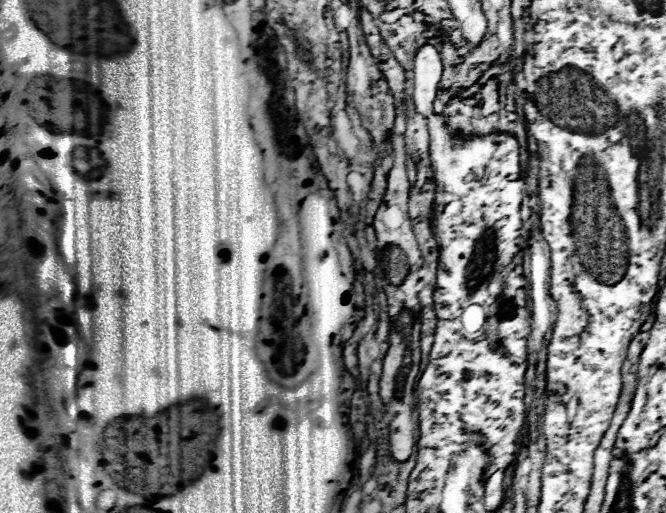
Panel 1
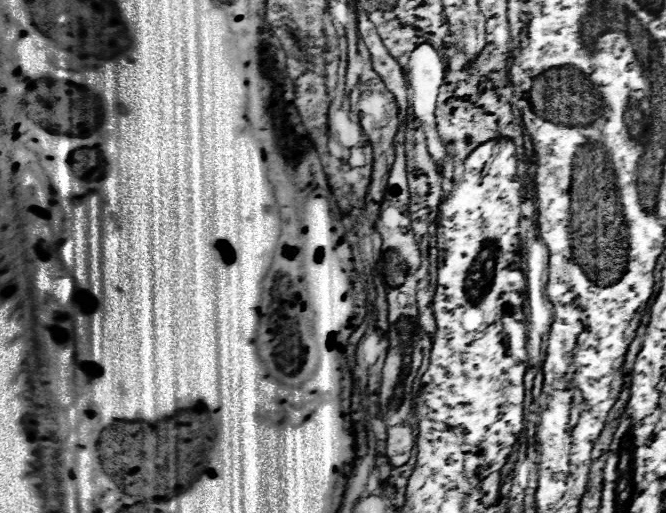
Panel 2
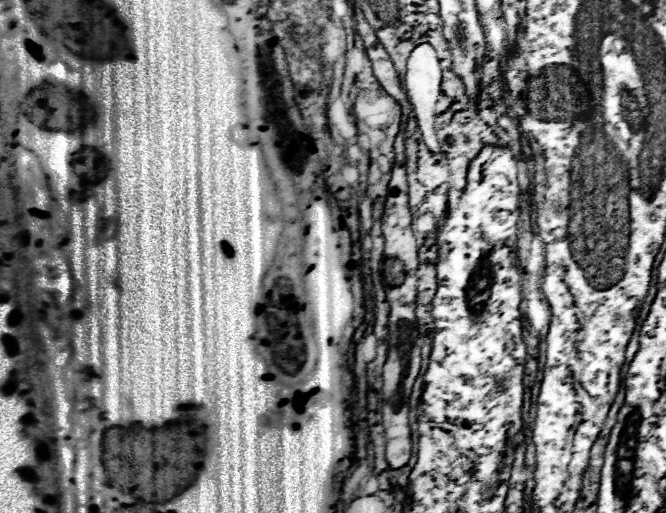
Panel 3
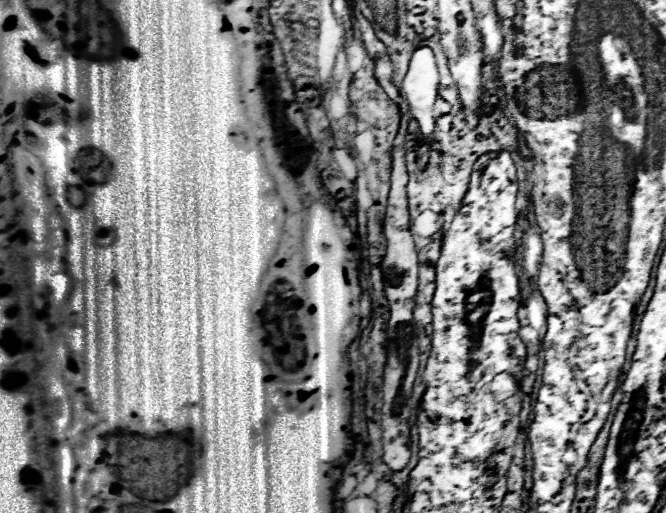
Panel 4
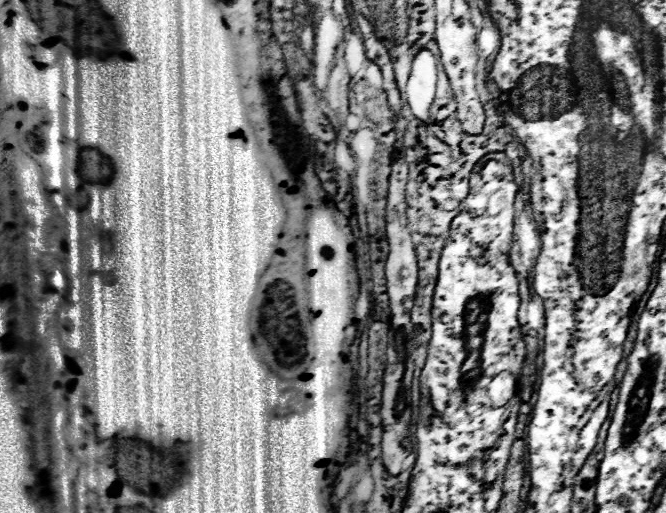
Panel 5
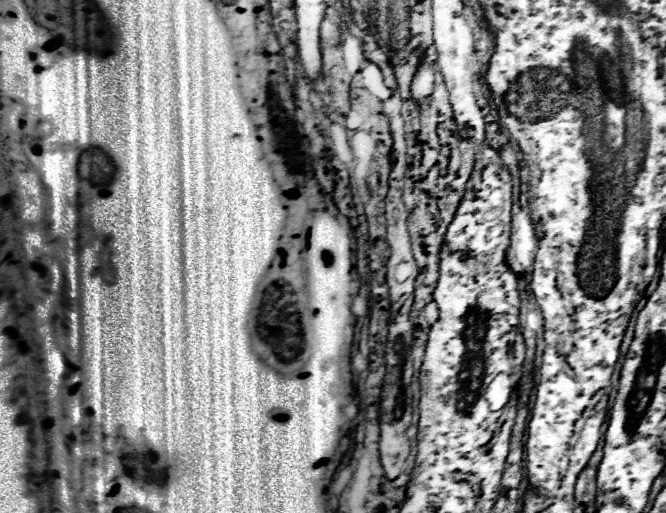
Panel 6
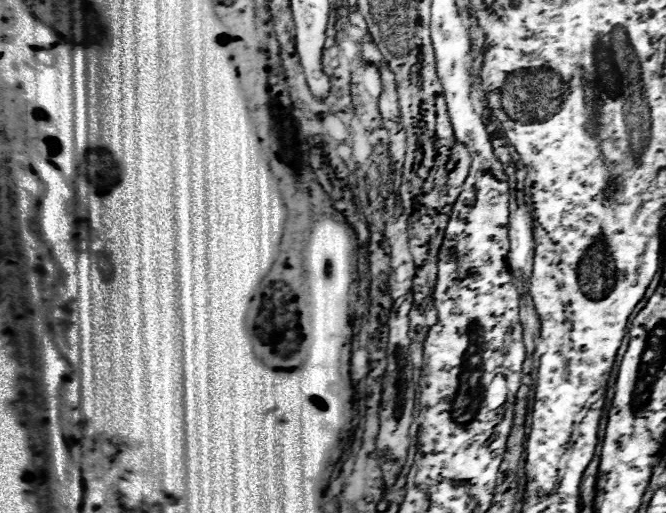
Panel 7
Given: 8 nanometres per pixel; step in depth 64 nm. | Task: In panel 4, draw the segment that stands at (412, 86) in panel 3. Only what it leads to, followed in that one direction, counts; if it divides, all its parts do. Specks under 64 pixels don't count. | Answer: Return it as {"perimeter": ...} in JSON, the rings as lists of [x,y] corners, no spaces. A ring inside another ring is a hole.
{"perimeter":[[[416,48],[400,92],[410,104],[412,116],[420,124],[420,134],[430,142],[434,141],[434,102],[438,98],[438,80],[440,74],[432,48]]]}

